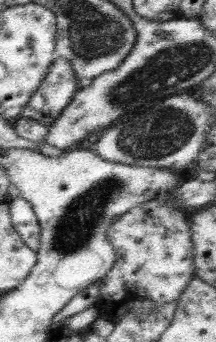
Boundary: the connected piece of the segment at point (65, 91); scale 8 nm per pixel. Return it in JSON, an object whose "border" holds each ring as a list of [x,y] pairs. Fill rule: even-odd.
{"border":[[[56,55],[49,73],[18,114],[51,126],[76,94],[77,82],[72,65]]]}

